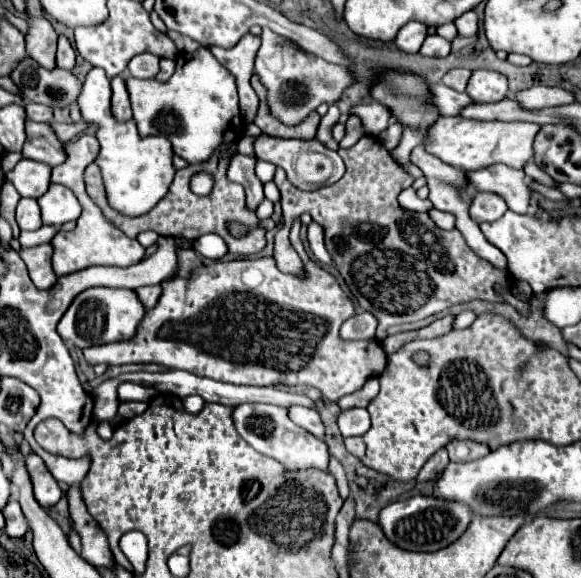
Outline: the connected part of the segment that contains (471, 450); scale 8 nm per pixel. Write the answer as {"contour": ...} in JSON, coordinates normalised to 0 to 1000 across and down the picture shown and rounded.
{"contour":[[[780,761],[769,768],[769,782],[776,799],[800,799],[800,796],[831,792],[842,782],[842,775],[835,768],[811,765],[811,761]]]}

